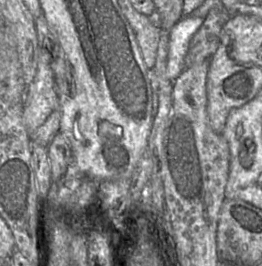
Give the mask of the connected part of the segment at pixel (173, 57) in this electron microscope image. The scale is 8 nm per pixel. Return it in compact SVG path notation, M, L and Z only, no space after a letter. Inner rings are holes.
M182 17L169 35L166 76L174 81L186 68L185 57L192 37L204 22L202 17Z

